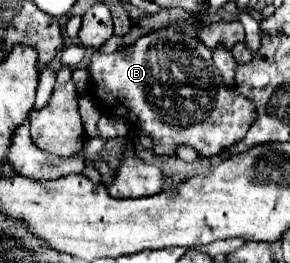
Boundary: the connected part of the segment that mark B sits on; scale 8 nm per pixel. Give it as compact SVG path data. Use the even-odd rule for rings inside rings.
M172 28L156 30L156 32L152 32L152 34L146 34L146 36L138 38L134 44L128 46L128 52L112 52L112 54L96 52L96 54L92 56L92 60L90 60L90 64L88 64L88 74L90 74L92 88L94 88L96 104L98 104L102 110L108 108L106 114L124 118L128 124L136 126L140 132L144 132L146 136L150 136L150 138L152 138L152 152L158 154L158 156L174 156L178 146L190 146L190 148L194 148L200 158L216 156L222 148L232 146L232 144L236 144L238 140L242 140L244 134L246 134L246 130L250 128L250 124L252 124L252 120L254 120L254 104L252 104L250 100L246 100L244 96L240 96L238 92L234 92L234 90L230 90L230 88L224 86L222 76L220 76L220 72L216 70L216 66L214 66L214 62L212 62L212 52L210 52L200 40L196 40L196 38L186 38L184 34L180 34L180 32L172 30Z

